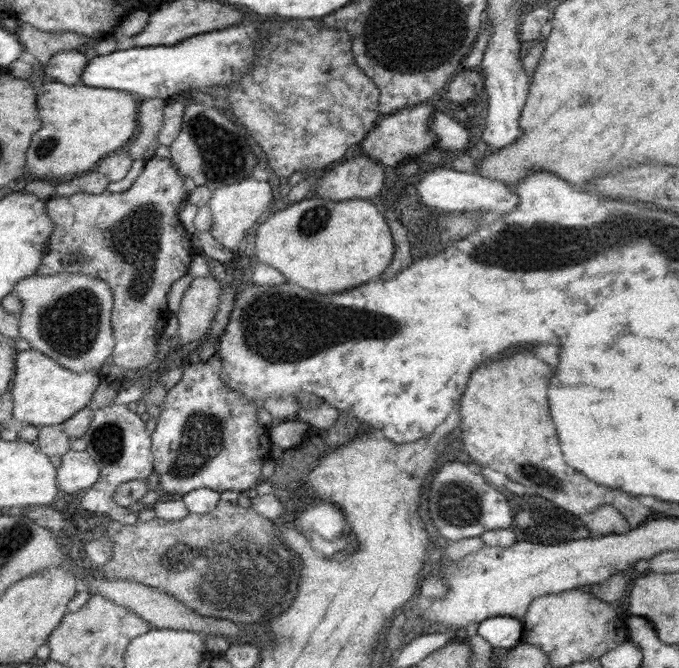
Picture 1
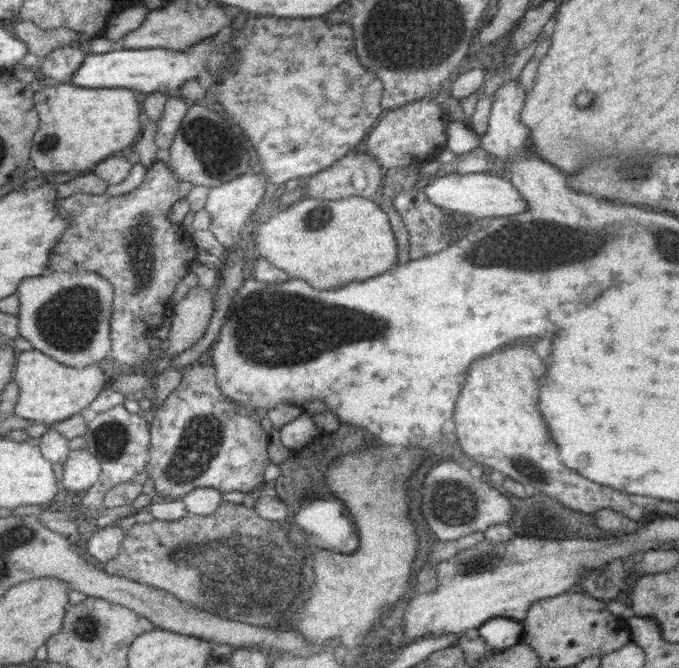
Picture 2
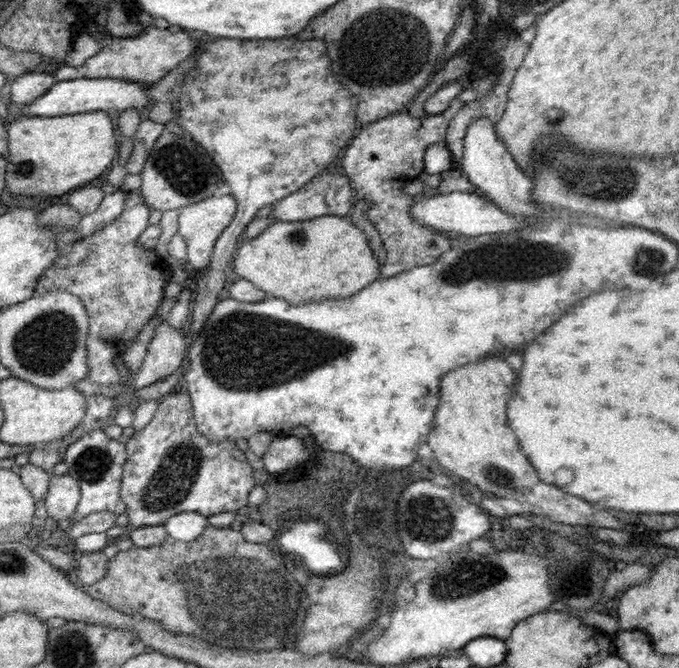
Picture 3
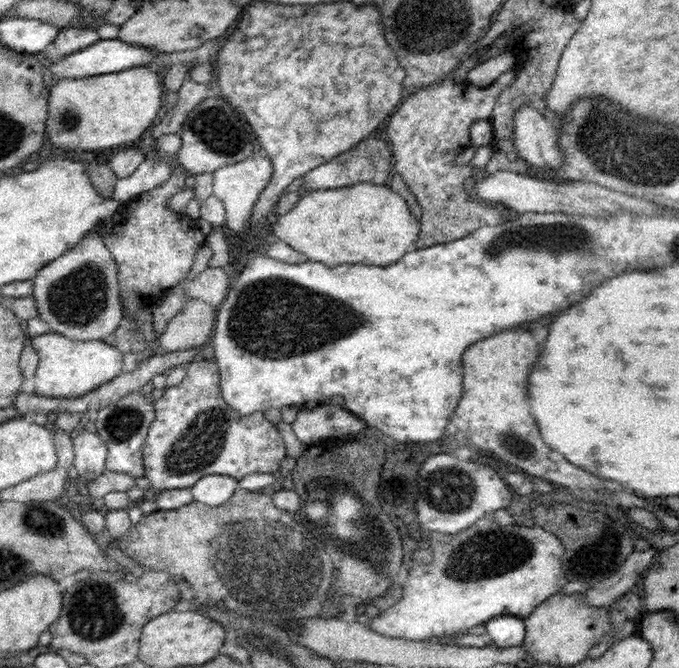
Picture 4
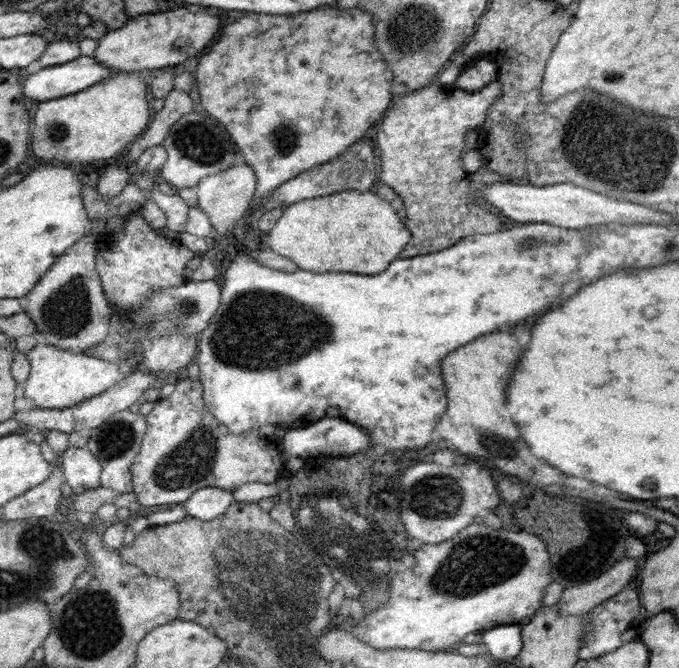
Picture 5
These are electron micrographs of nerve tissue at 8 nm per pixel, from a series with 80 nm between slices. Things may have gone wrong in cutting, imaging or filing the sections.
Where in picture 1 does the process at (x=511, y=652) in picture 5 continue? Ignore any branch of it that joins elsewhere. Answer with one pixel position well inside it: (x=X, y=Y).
(x=498, y=632)

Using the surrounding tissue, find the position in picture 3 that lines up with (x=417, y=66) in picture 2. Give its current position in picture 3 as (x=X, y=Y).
(x=389, y=85)

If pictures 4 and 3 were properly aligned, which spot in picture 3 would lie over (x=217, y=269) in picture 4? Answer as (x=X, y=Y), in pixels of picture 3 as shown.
(x=182, y=306)

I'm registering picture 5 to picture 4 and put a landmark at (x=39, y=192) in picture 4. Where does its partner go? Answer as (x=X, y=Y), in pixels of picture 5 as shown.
(x=26, y=208)

